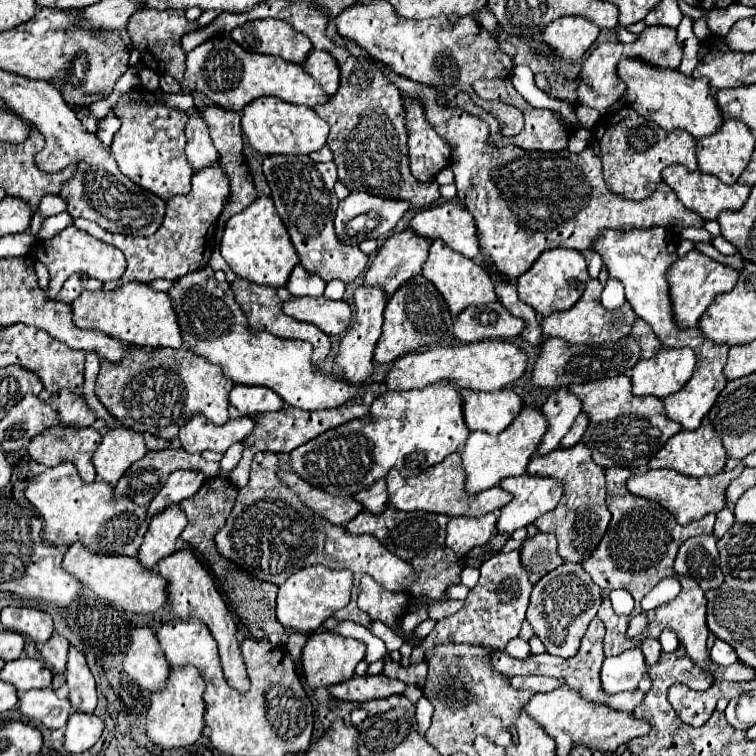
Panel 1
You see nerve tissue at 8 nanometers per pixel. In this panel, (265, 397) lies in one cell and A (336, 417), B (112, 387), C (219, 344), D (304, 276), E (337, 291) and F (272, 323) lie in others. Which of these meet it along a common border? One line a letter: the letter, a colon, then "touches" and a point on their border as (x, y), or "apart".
A: touches (270, 412)
B: touches (228, 394)
C: touches (265, 387)
D: apart
E: apart
F: apart

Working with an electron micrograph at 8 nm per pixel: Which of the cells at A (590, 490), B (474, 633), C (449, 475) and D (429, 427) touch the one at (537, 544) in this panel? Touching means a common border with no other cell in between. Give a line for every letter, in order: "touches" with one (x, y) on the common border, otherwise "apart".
A: touches (556, 542)
B: touches (524, 568)
C: apart
D: apart

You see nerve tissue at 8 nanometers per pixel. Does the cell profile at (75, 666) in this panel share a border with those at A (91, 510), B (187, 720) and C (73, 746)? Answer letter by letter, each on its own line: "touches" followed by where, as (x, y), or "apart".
A: apart
B: apart
C: touches (82, 712)

